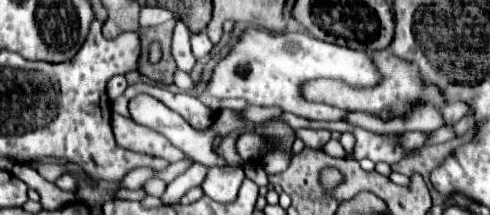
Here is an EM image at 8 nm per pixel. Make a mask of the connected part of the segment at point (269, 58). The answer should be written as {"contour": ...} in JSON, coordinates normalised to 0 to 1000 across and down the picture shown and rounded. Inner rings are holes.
{"contour":[[[500,130],[484,205],[467,233],[459,270],[443,288],[431,335],[431,372],[418,391],[418,419],[443,456],[496,456],[504,484],[516,493],[569,493],[578,521],[598,521],[627,558],[696,558],[704,540],[700,512],[684,512],[663,484],[627,474],[614,437],[614,391],[635,363],[700,363],[720,400],[765,400],[773,372],[773,335],[757,307],[757,270],[745,242],[729,242],[716,223],[696,223],[647,177],[635,177],[622,149],[582,149],[582,158],[553,158],[533,130]]]}

